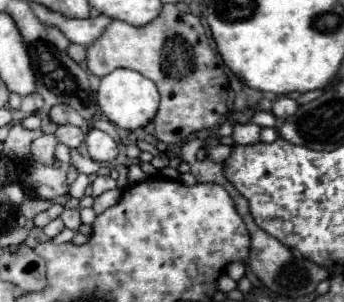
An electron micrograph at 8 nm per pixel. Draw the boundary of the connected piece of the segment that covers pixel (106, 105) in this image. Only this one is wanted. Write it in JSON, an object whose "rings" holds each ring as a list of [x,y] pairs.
{"rings":[[[115,69],[113,73],[101,79],[101,85],[97,89],[97,105],[109,117],[111,123],[115,123],[121,129],[135,131],[139,127],[145,127],[155,117],[159,105],[159,93],[155,83],[143,77],[141,73],[131,69]]]}

